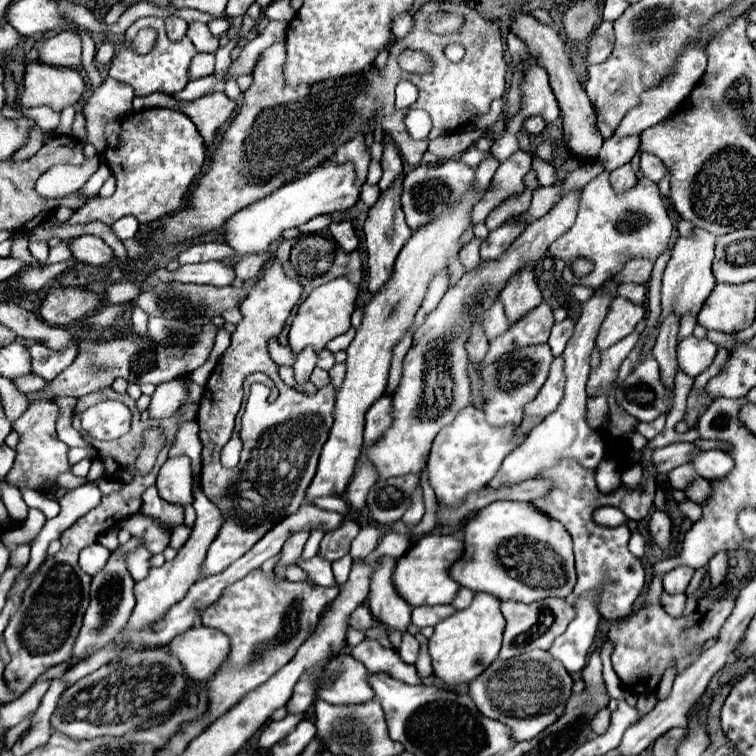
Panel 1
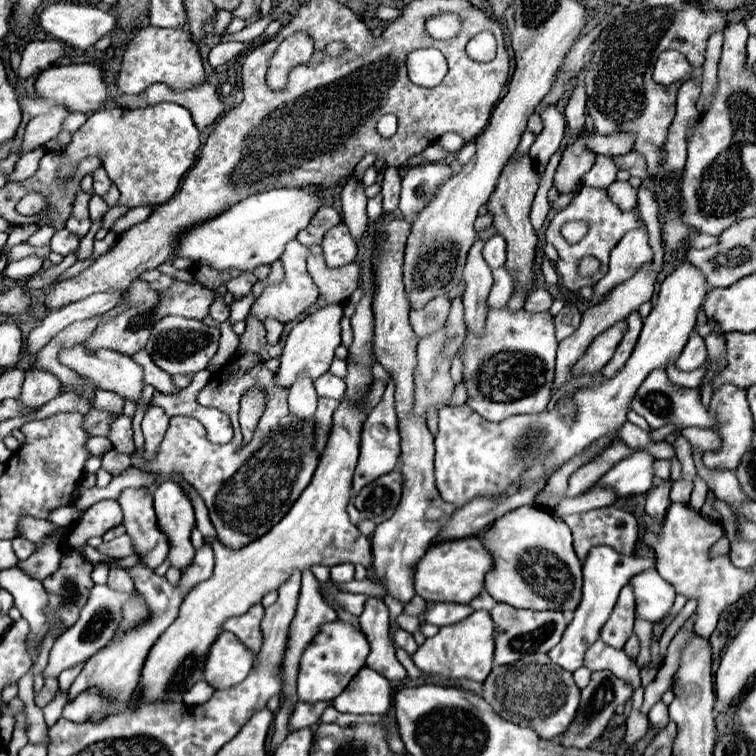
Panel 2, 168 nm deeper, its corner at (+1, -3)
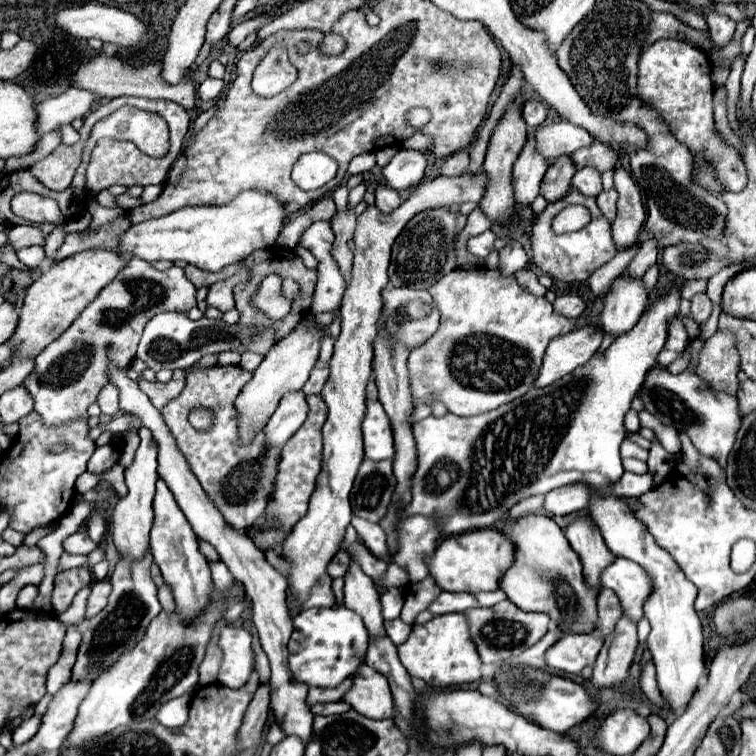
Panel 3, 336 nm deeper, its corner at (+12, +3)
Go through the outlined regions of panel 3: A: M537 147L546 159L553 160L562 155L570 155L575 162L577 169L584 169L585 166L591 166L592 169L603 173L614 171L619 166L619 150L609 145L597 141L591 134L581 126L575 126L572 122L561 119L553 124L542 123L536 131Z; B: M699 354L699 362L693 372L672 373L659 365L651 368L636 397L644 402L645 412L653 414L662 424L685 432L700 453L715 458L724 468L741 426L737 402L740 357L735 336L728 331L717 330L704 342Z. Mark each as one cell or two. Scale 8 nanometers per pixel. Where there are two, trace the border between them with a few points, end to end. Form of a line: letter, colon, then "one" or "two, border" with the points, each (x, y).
A: two, border (597, 141), (576, 149), (570, 155)
B: two, border (694, 372), (714, 389), (736, 395)

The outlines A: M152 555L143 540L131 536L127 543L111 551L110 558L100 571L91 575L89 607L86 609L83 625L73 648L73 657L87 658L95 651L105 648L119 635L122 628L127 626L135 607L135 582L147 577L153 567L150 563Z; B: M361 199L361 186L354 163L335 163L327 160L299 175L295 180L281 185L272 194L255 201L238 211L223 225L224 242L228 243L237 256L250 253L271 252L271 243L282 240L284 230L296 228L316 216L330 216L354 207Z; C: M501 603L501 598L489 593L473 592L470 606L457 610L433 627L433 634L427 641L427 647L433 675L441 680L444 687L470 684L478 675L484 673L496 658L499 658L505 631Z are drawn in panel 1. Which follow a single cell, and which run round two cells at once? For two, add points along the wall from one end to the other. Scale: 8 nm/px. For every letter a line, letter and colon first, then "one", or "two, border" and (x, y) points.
A: two, border (120, 548), (126, 557), (129, 573), (135, 581)
B: one
C: one

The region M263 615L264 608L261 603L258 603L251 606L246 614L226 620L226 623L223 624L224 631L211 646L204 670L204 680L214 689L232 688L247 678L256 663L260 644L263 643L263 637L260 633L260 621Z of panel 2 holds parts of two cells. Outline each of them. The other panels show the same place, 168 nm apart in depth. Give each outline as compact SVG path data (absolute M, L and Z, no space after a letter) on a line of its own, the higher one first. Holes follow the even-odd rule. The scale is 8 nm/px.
M255 604L249 608L246 614L226 620L226 623L223 624L224 631L235 634L257 656L260 652L260 644L263 643L260 633L260 621L263 615L262 604Z
M223 631L211 646L206 660L204 680L217 690L244 682L257 656L235 634Z

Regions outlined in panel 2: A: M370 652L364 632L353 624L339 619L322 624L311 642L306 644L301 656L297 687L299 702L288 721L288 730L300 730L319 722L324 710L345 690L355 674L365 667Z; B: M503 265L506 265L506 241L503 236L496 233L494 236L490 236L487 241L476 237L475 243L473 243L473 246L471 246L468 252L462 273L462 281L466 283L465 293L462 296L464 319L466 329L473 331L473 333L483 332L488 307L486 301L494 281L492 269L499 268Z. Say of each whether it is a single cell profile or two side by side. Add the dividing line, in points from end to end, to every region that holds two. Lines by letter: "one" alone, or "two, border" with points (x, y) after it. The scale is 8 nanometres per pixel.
A: two, border (299, 701), (306, 700), (311, 703), (320, 700), (331, 701)
B: two, border (484, 241), (480, 249), (481, 255), (492, 268)

